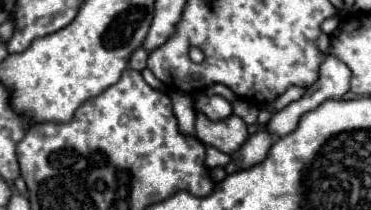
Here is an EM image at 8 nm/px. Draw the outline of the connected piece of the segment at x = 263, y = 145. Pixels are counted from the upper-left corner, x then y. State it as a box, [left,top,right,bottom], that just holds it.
[225,129,273,175]

